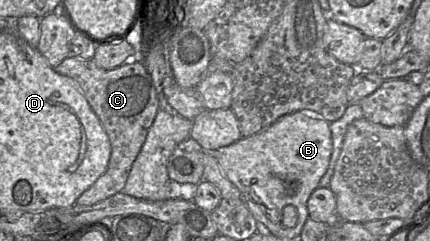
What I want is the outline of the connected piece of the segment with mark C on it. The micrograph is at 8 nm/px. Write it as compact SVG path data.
M139 53L137 58L112 70L98 67L93 60L76 57L64 59L54 67L54 70L78 83L79 89L102 123L111 143L111 156L106 171L76 202L80 205L93 205L124 189L132 165L159 110L159 95Z

